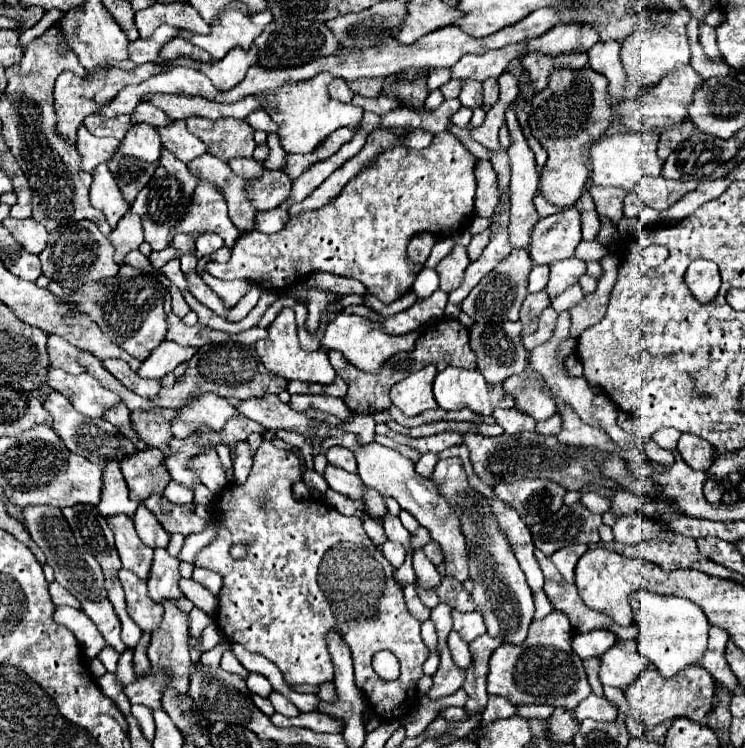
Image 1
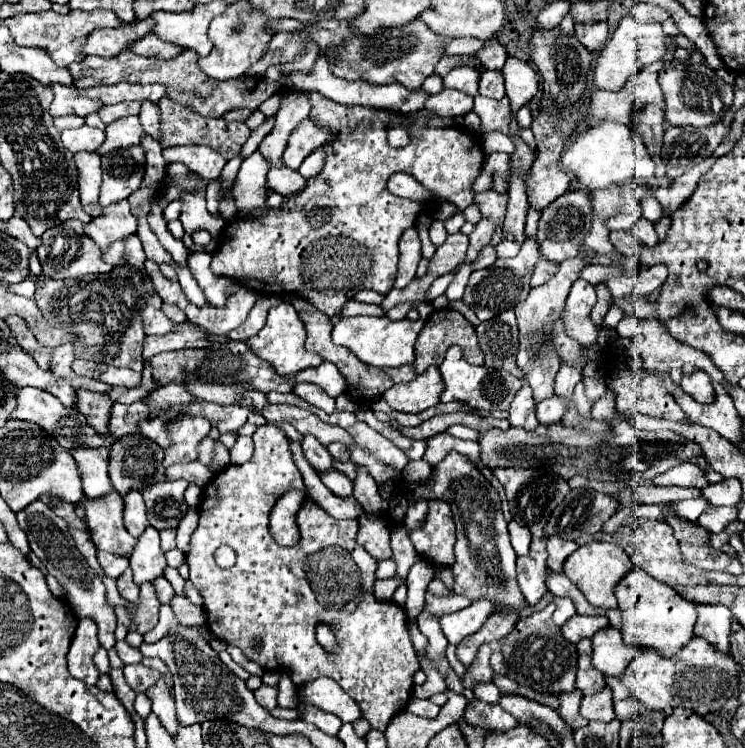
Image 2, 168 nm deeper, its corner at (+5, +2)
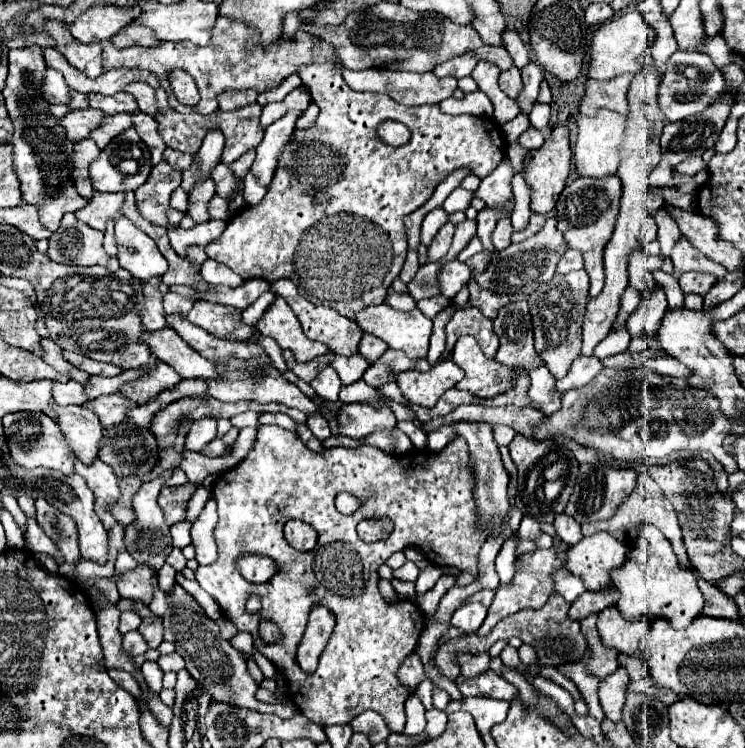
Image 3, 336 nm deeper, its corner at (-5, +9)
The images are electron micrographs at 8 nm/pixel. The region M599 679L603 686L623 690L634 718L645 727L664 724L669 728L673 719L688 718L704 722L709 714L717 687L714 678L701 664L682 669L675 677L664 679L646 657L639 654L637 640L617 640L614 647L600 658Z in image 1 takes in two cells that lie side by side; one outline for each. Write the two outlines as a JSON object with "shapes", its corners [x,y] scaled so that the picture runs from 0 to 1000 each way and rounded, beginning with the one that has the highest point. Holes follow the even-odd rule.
{"shapes":[[[[828,856],[805,880],[804,908],[809,917],[839,922],[871,889],[858,874],[855,856]]],[[[877,888],[867,890],[856,908],[836,922],[851,960],[863,967],[866,972],[881,972],[891,968],[898,973],[903,961],[923,960],[933,965],[945,965],[946,956],[956,947],[957,933],[962,918],[958,906],[941,888],[923,890],[915,894],[906,905],[891,908]]]]}

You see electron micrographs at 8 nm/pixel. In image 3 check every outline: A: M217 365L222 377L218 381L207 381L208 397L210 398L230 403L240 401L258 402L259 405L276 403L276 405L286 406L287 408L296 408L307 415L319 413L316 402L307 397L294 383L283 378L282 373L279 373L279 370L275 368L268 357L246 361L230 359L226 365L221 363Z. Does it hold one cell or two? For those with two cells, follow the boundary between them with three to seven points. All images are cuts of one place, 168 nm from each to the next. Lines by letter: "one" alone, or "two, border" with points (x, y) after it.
A: one

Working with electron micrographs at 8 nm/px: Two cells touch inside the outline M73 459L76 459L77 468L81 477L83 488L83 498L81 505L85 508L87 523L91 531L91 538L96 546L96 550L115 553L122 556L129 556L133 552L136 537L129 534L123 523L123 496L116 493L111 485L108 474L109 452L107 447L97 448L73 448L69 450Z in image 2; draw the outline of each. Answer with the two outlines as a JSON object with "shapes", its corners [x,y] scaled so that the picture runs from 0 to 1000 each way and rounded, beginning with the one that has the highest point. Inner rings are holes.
{"shapes":[[[[109,596],[93,602],[93,606],[98,614],[102,614],[114,664],[132,668],[153,656],[145,634],[144,598],[114,599]]],[[[153,655],[132,668],[111,663],[107,671],[114,679],[115,697],[129,735],[176,742],[183,718],[170,711],[165,699],[165,663]]]]}

